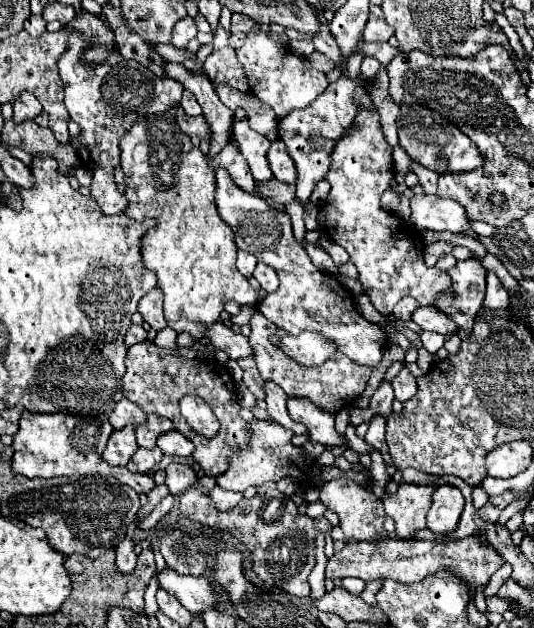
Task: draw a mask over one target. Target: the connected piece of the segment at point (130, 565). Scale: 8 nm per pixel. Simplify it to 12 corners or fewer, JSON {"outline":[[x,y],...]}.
{"outline":[[124,537],[116,547],[116,569],[132,573],[136,567],[134,541]]}

